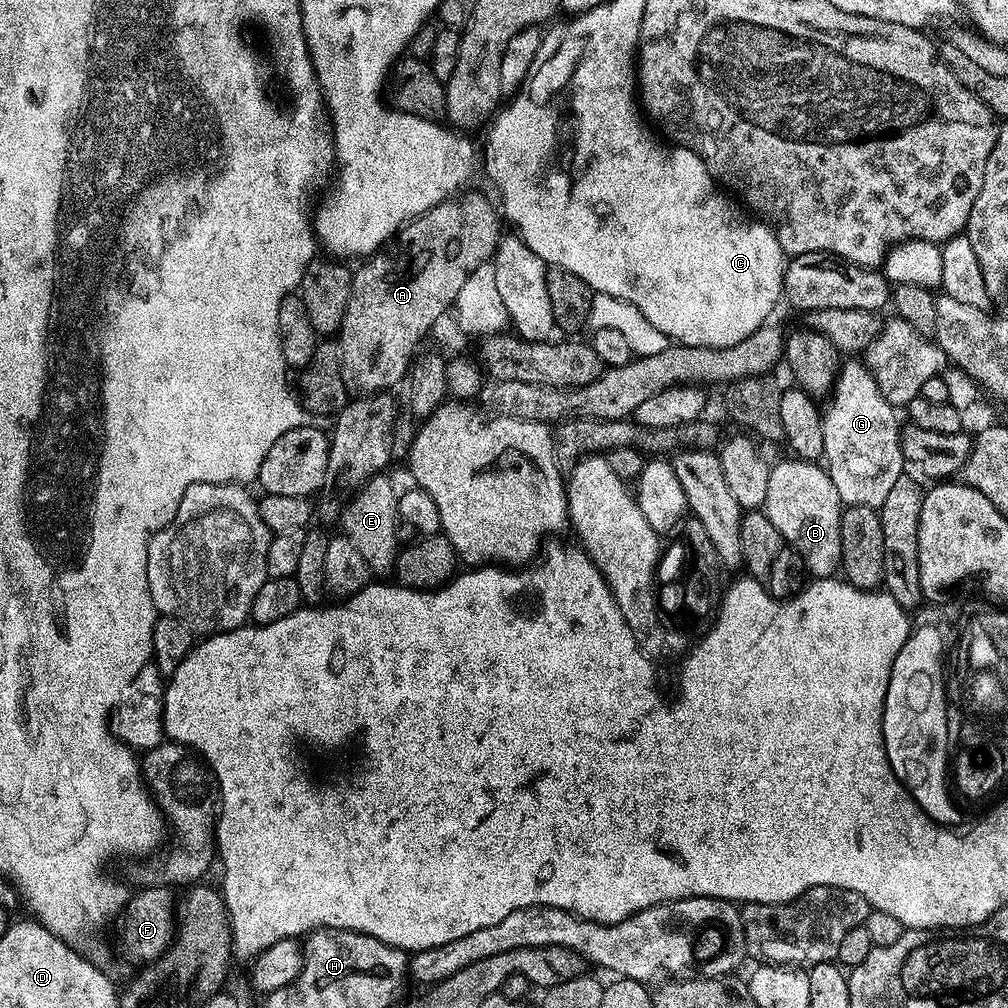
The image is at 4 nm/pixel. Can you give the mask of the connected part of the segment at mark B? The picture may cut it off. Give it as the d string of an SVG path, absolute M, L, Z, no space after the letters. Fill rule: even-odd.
M799 458L787 459L773 463L768 469L770 483L766 485L766 502L762 511L774 526L774 530L778 530L778 534L782 534L784 541L800 556L805 569L813 577L835 577L842 558L842 505L838 490L834 490L834 482L830 482L827 471L819 463Z

